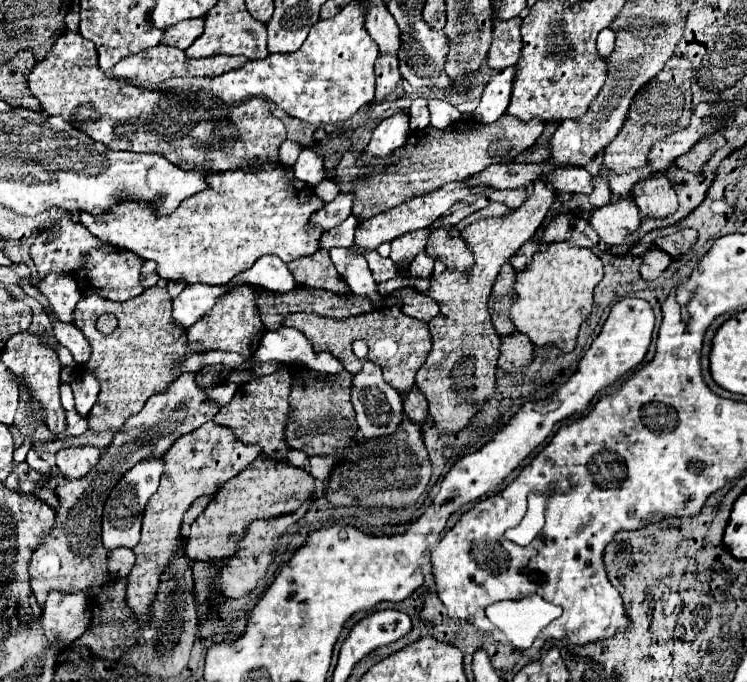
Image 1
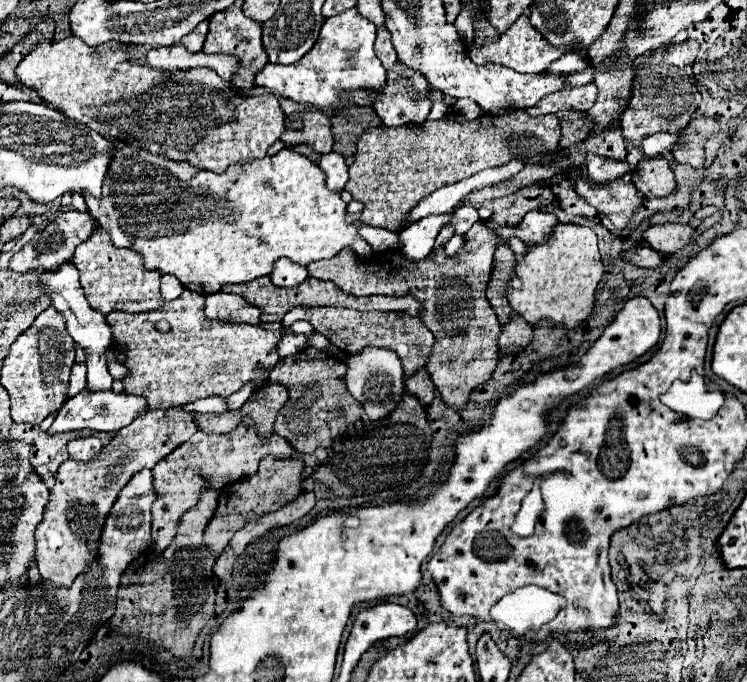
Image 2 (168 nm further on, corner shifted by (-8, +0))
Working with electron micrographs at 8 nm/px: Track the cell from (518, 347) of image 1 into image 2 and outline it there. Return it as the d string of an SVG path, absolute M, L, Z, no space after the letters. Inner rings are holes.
M513 314L507 324L501 326L501 334L497 338L497 346L503 354L509 352L519 352L523 350L533 336L533 328L529 322L525 322L521 316Z

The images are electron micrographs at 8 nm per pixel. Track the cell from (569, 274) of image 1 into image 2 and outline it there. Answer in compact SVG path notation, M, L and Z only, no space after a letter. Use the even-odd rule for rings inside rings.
M559 222L545 242L527 246L525 256L517 260L515 274L521 278L521 288L509 288L507 300L519 316L529 324L551 318L565 328L577 328L591 314L595 290L603 276L597 234L587 226Z

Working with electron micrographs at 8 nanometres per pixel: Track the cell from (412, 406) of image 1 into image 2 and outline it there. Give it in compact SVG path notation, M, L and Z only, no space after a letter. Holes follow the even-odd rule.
M421 368L419 372L405 376L405 386L411 394L415 394L423 404L431 404L431 400L435 398L435 386L431 382L431 376L425 368Z

